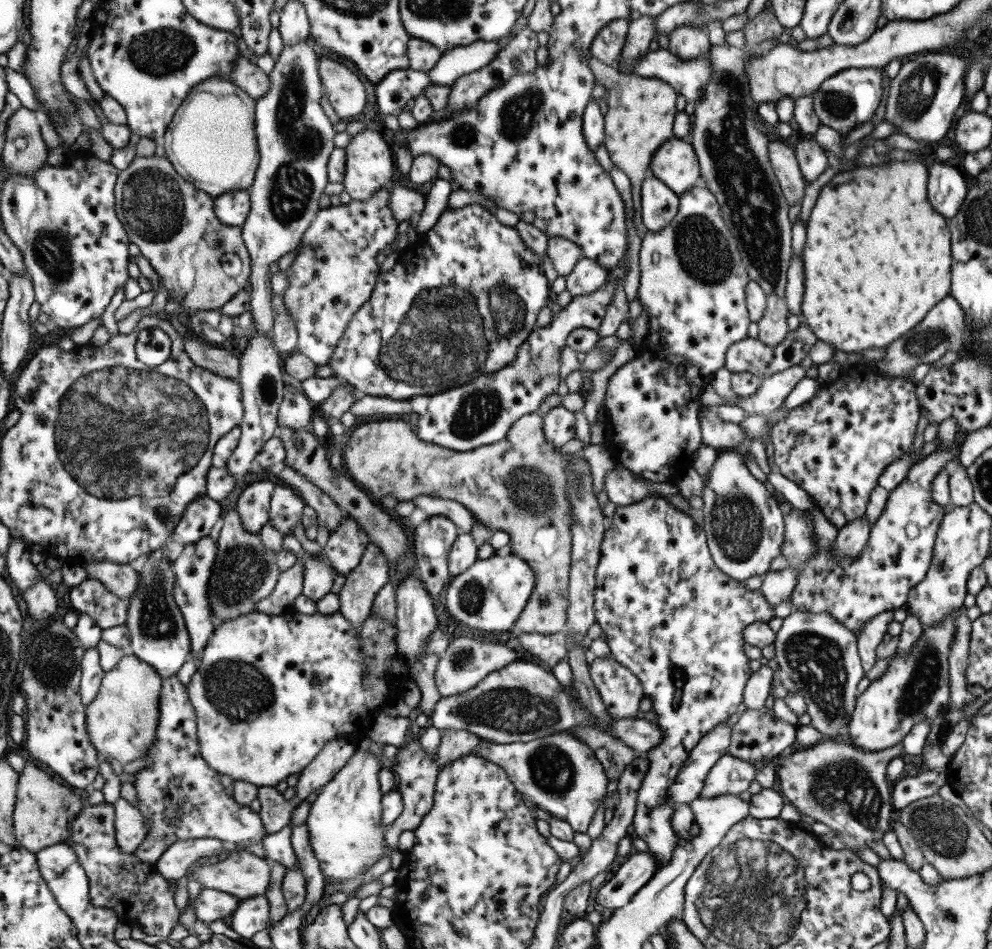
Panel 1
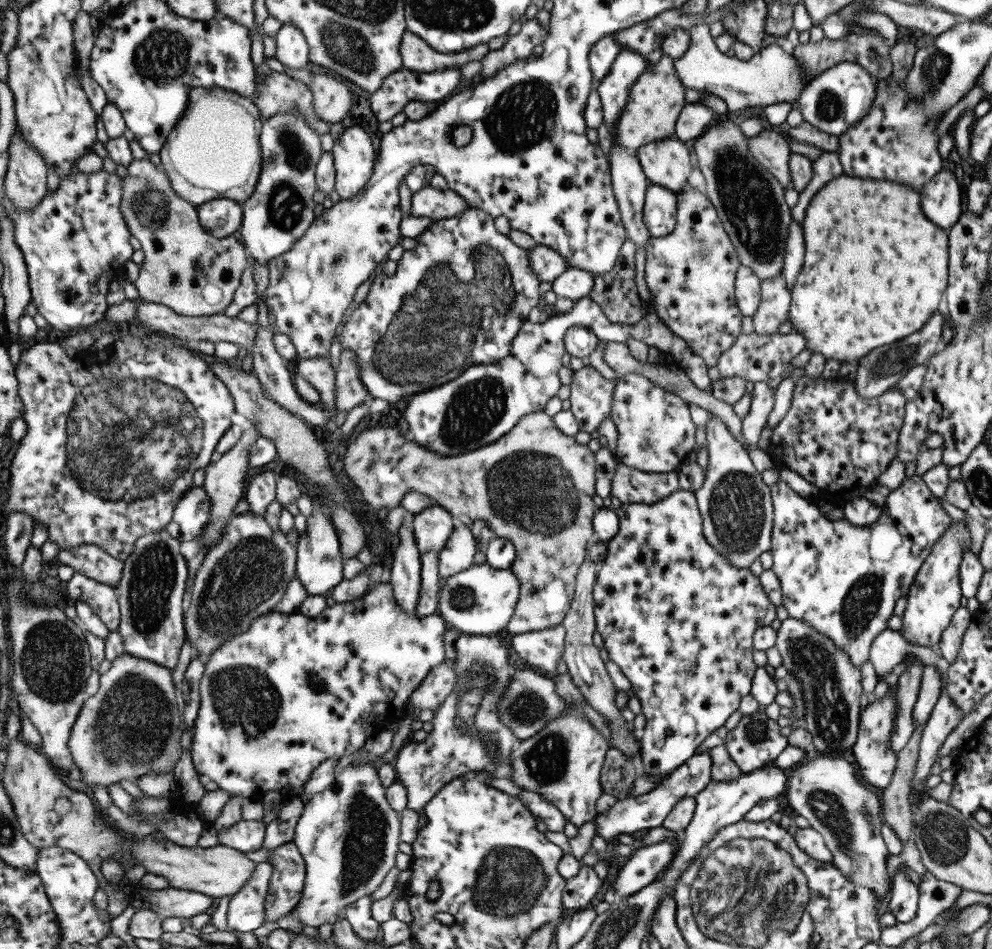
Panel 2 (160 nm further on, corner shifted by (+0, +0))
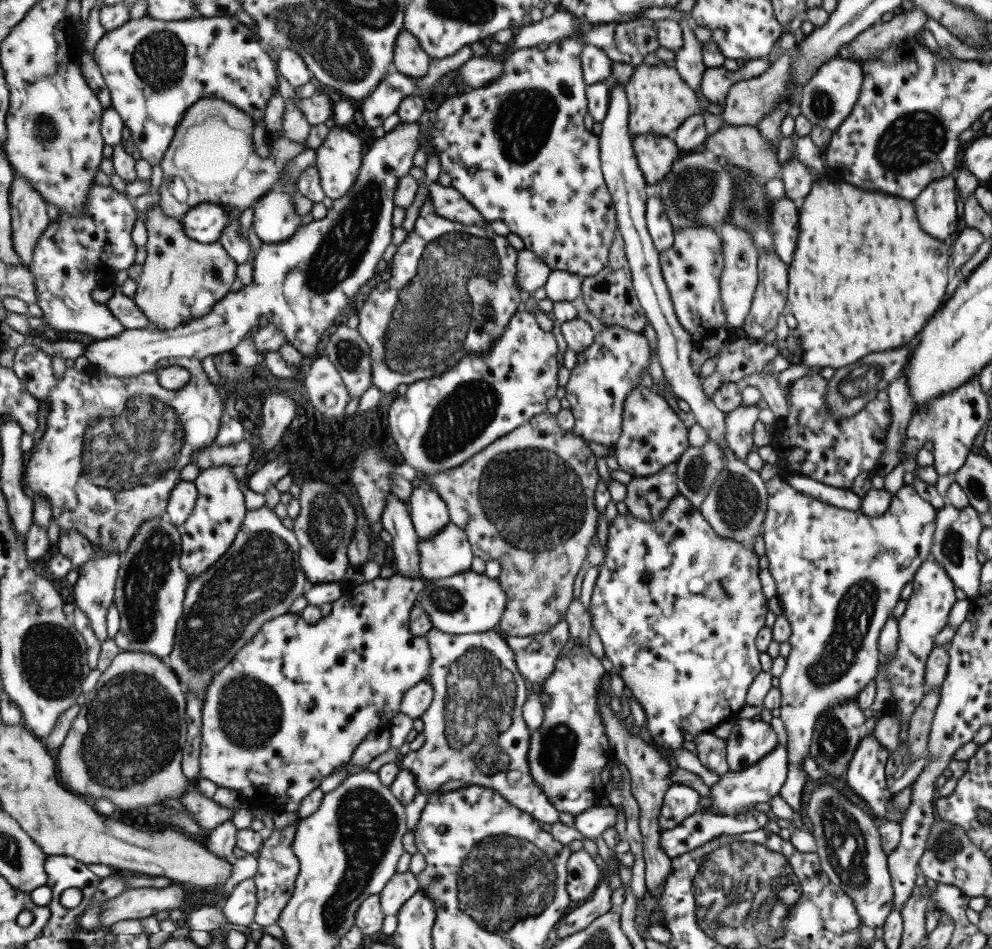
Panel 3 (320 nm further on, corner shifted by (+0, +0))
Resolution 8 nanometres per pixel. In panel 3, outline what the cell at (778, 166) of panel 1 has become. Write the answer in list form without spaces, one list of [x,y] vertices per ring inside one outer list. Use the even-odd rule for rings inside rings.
[[[724,125],[717,132],[709,134],[703,146],[704,150],[710,152],[716,159],[721,158],[728,164],[746,169],[761,183],[775,178],[775,174],[780,174],[780,167],[777,165],[777,159],[775,158],[777,148],[769,145],[769,141],[761,139],[761,135],[757,133],[755,127]]]

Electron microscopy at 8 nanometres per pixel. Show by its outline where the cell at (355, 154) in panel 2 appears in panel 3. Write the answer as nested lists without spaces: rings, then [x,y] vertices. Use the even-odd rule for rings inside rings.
[[[331,125],[330,133],[322,145],[316,149],[315,165],[322,176],[323,191],[329,199],[337,201],[347,196],[356,184],[361,165],[364,163],[363,140],[359,137],[340,126]]]

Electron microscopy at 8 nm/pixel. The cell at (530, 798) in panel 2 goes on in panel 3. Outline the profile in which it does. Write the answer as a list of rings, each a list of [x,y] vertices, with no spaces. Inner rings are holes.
[[[434,628],[426,634],[429,641],[429,646],[432,649],[432,666],[429,669],[429,677],[427,680],[431,681],[433,685],[434,699],[431,706],[425,711],[422,716],[424,722],[424,736],[425,742],[423,746],[418,750],[411,753],[403,751],[401,768],[405,770],[411,770],[415,776],[417,776],[418,785],[420,786],[420,792],[433,794],[437,792],[439,786],[447,784],[447,782],[453,782],[453,780],[464,780],[471,785],[479,785],[496,790],[501,796],[504,796],[509,802],[512,802],[517,808],[524,809],[525,812],[535,817],[537,821],[547,823],[549,825],[557,824],[561,822],[560,810],[549,800],[549,797],[544,793],[544,789],[536,781],[536,778],[531,774],[528,754],[530,751],[530,744],[532,739],[532,730],[524,719],[524,704],[527,702],[528,696],[531,692],[531,686],[525,681],[525,678],[521,675],[518,669],[516,661],[516,652],[509,646],[508,640],[505,636],[501,635],[501,632],[497,629],[491,629],[480,633],[471,633],[466,635],[454,635],[441,632],[438,628]]]

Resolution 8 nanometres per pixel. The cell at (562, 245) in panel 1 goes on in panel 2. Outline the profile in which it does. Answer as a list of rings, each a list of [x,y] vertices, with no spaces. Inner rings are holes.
[[[537,245],[530,251],[531,268],[541,282],[553,282],[569,268],[567,259],[548,246]]]

